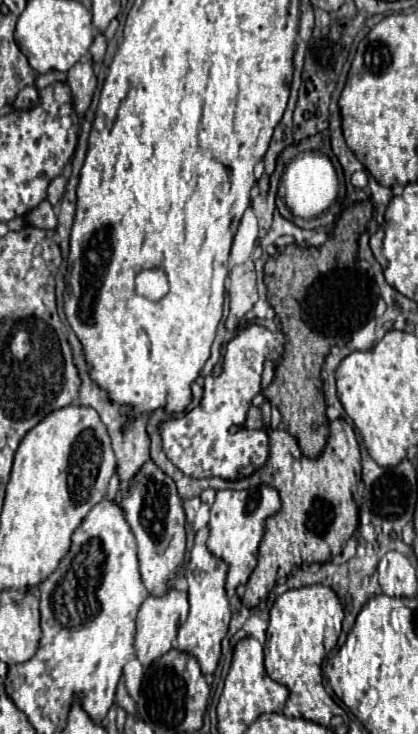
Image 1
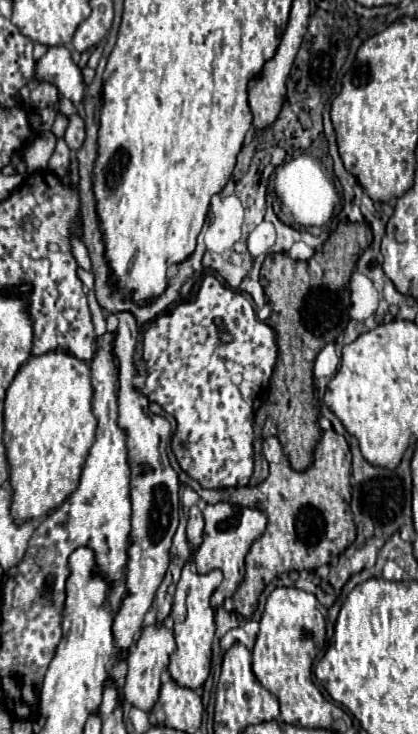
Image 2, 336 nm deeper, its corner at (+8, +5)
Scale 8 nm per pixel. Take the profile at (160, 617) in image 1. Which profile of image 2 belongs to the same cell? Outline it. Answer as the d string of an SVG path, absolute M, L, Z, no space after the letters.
M149 625L143 627L139 639L133 643L133 649L127 657L127 677L125 677L125 687L123 687L123 699L129 701L133 707L149 713L153 705L157 703L159 689L161 689L161 675L167 671L169 657L175 651L175 639L173 631L165 629L161 625Z

